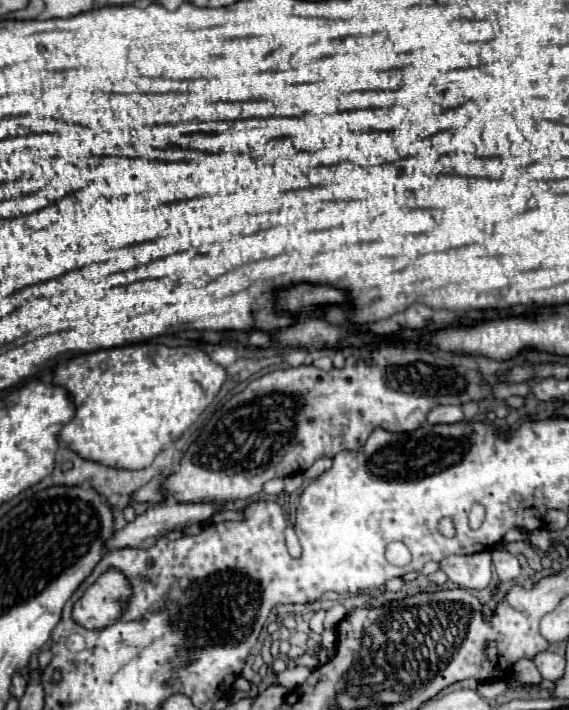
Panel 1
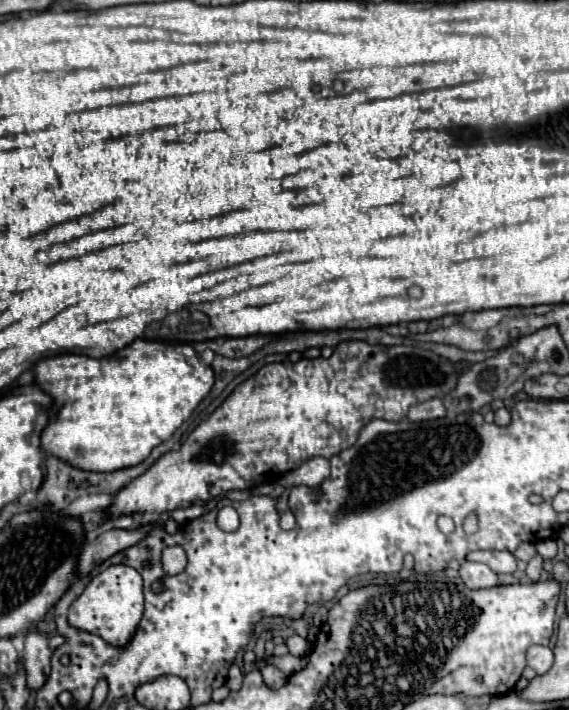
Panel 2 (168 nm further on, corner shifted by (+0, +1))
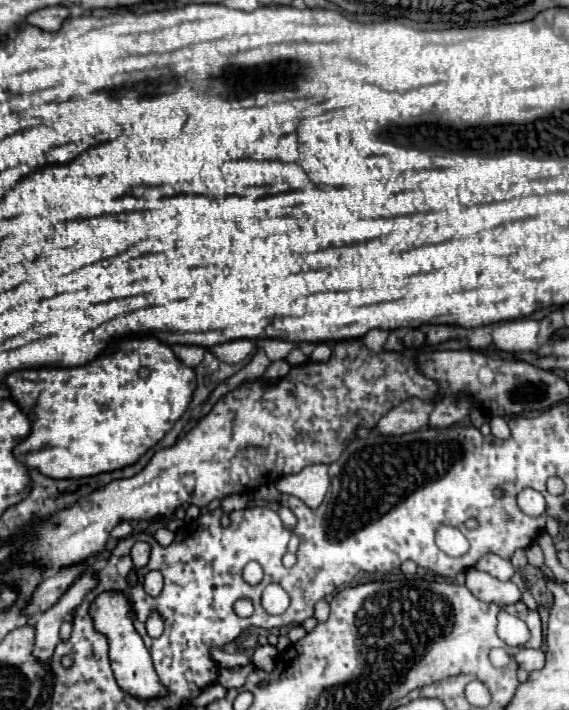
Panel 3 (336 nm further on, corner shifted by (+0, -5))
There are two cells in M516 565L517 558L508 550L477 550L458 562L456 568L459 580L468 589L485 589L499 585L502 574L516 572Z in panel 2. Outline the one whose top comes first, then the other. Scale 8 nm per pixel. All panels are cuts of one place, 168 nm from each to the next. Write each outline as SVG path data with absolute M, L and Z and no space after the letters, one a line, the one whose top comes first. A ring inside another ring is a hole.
M477 550L470 552L465 560L483 562L500 577L503 577L502 574L516 572L516 565L519 566L513 552L508 550Z
M464 560L458 562L457 572L459 580L464 583L468 589L485 589L501 583L500 576L497 575L489 566L483 562Z

